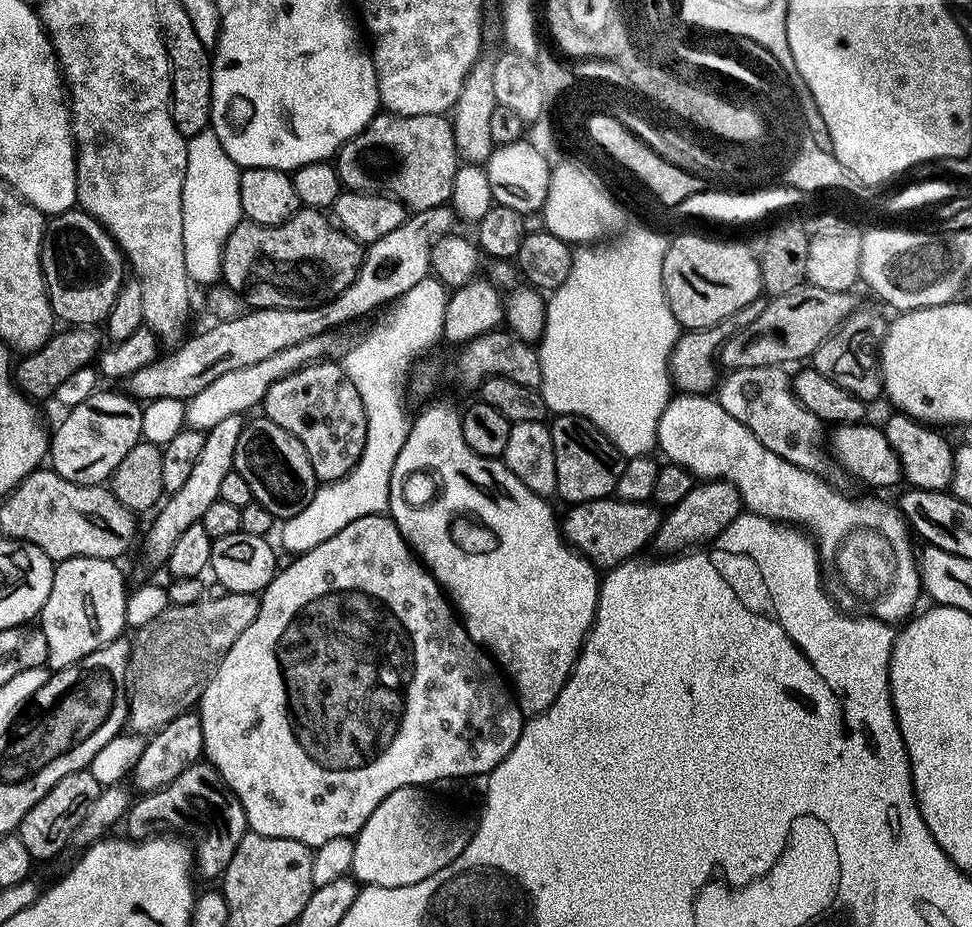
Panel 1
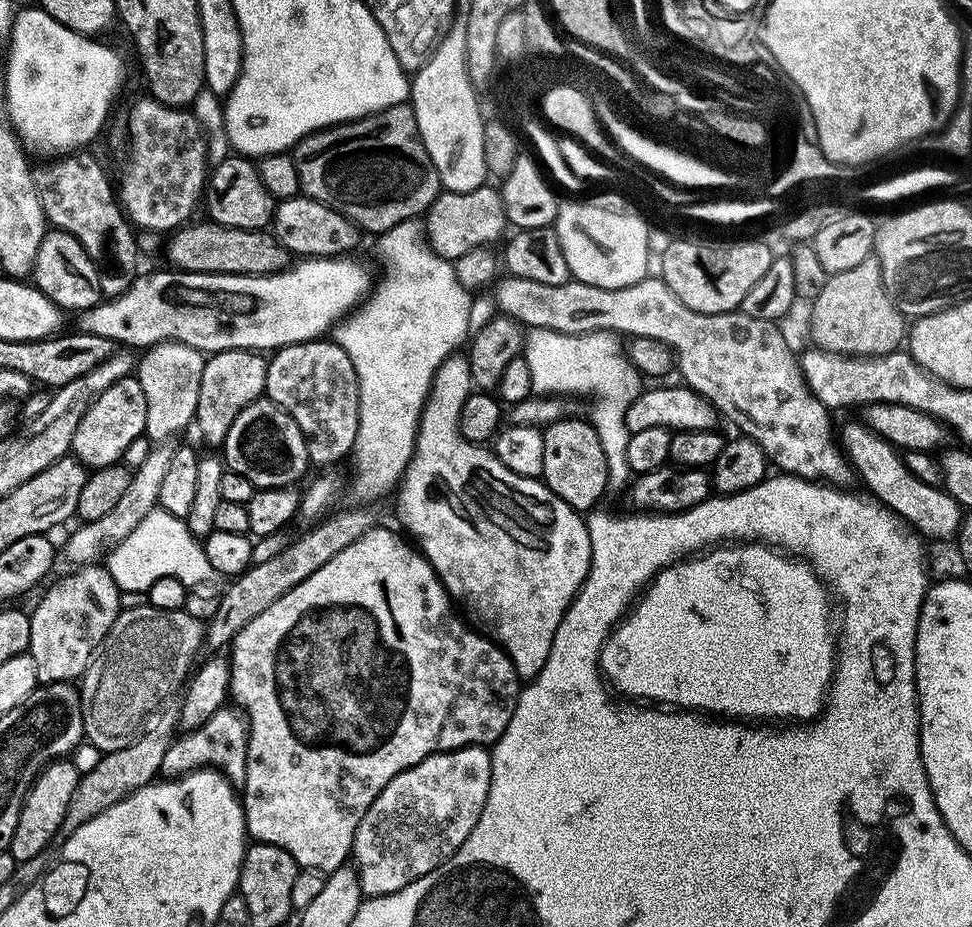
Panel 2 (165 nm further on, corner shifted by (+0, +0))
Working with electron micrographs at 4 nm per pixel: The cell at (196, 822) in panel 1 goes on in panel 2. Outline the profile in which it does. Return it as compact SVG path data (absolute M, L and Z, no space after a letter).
M225 706L210 714L202 726L177 735L170 750L166 750L166 755L162 757L160 776L175 778L185 776L187 772L198 772L201 768L210 768L223 774L234 786L240 786L246 778L247 761L248 718L239 707Z

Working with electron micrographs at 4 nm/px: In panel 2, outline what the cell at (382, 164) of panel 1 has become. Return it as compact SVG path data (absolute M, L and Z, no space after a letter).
M407 103L383 108L361 120L311 132L291 149L290 155L298 170L301 193L311 200L329 204L364 234L386 232L407 219L423 217L442 191L438 170L430 162L430 154L426 154L418 122Z

